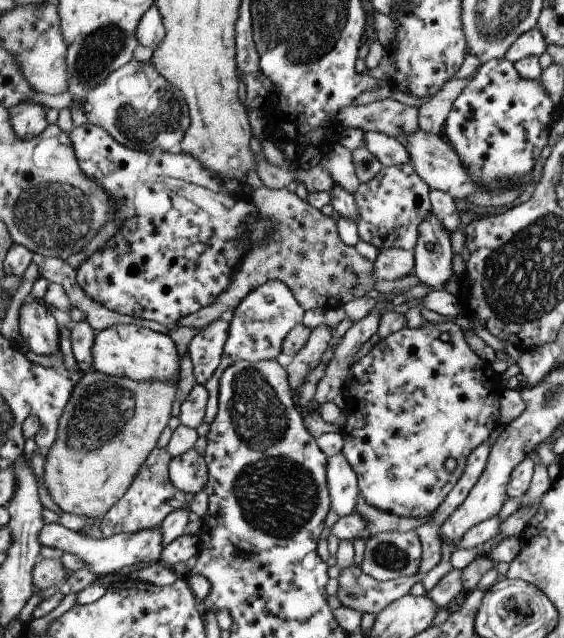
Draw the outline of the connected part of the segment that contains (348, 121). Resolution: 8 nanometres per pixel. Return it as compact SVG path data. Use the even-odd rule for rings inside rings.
M383 99L367 105L342 108L336 120L345 130L360 128L364 132L379 130L408 146L408 138L420 130L419 108Z

